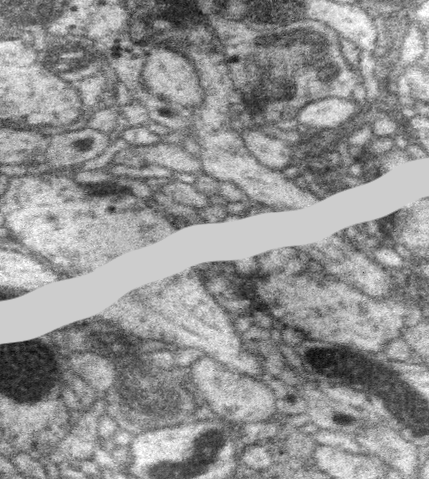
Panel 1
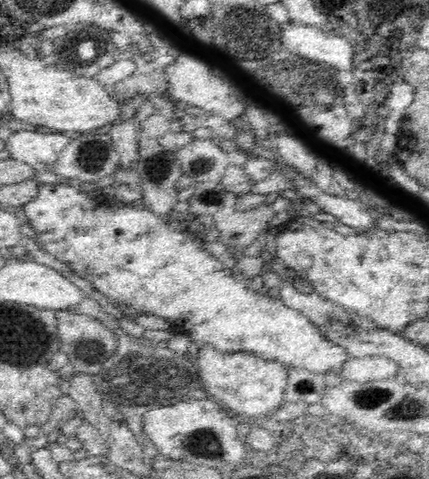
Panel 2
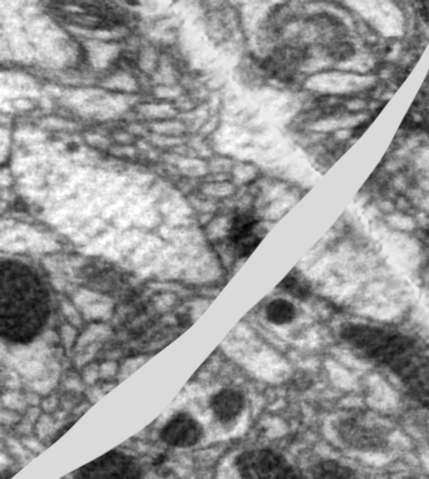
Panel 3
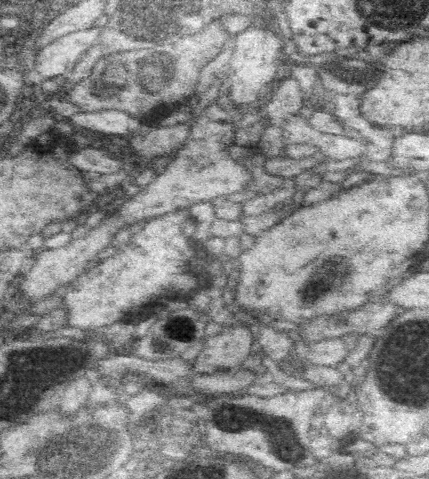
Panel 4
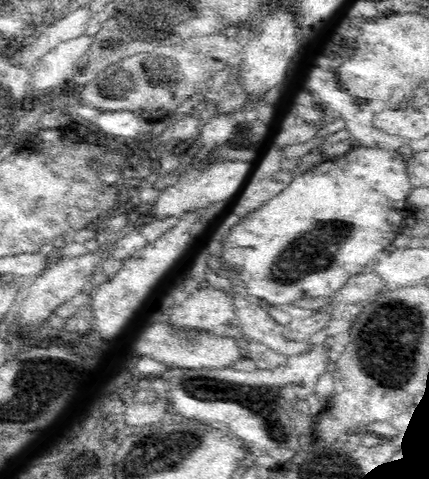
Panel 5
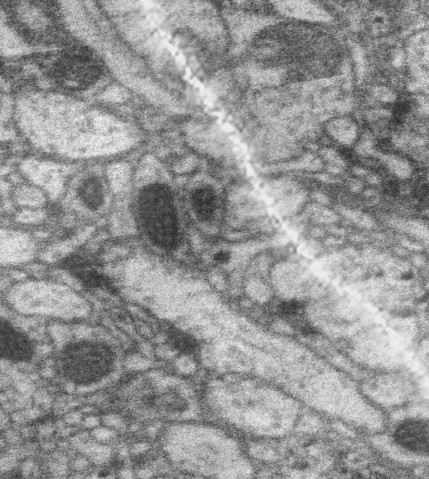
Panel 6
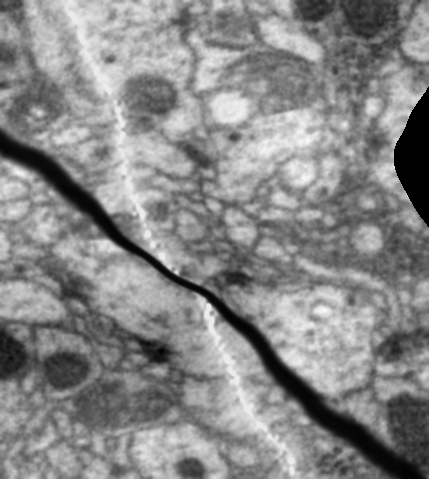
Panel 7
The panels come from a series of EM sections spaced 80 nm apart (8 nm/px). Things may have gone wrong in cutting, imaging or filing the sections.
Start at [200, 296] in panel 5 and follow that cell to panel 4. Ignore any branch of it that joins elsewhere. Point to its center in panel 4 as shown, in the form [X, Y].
[223, 353]

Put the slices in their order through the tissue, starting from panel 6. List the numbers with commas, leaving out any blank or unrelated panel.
6, 7, 2, 1, 3, 4, 5

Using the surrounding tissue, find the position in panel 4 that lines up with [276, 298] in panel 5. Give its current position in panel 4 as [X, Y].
[300, 322]

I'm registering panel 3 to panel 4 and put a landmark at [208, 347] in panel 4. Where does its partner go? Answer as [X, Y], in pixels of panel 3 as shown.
[249, 329]

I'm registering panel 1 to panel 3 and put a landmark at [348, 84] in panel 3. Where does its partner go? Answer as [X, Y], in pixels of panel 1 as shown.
[332, 109]

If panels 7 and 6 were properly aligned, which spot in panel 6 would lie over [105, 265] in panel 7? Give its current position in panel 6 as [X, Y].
[125, 257]

